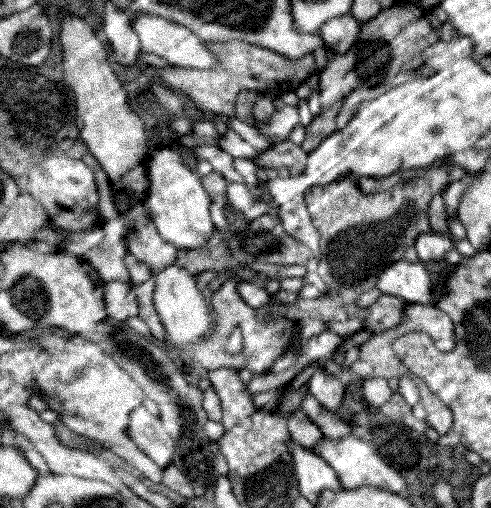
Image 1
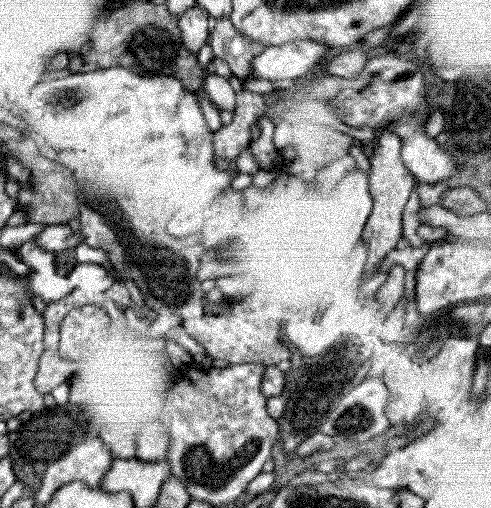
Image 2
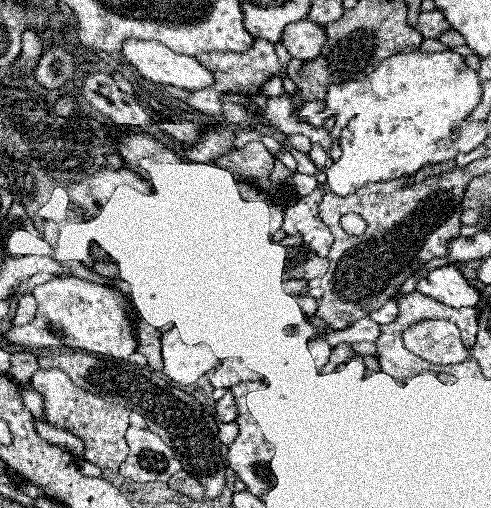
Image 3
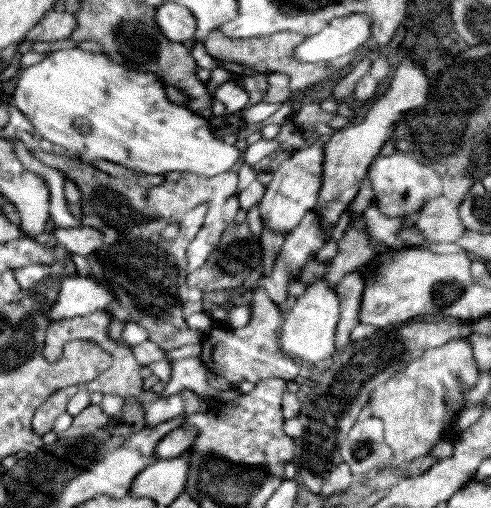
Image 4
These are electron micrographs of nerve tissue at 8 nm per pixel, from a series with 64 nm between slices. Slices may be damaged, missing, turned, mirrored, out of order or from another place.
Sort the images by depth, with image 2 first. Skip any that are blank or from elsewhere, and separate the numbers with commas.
2, 3, 4, 1

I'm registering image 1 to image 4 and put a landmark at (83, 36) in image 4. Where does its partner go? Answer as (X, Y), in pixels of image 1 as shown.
(421, 61)

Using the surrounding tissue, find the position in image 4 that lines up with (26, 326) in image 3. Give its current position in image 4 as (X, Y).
(480, 289)

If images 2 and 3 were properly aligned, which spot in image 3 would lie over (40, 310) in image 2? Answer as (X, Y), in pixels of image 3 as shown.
(478, 317)

